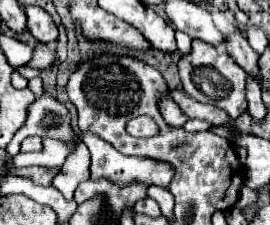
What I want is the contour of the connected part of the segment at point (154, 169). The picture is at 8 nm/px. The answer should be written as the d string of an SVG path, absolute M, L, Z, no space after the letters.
M85 132L81 134L82 141L89 149L91 163L89 171L91 171L91 181L99 181L99 179L107 179L119 187L127 187L131 183L143 183L143 185L159 185L159 187L167 187L173 179L173 167L165 161L157 161L157 159L149 159L149 157L125 157L123 153L117 153L117 149L113 149L109 143L101 141L99 136Z

